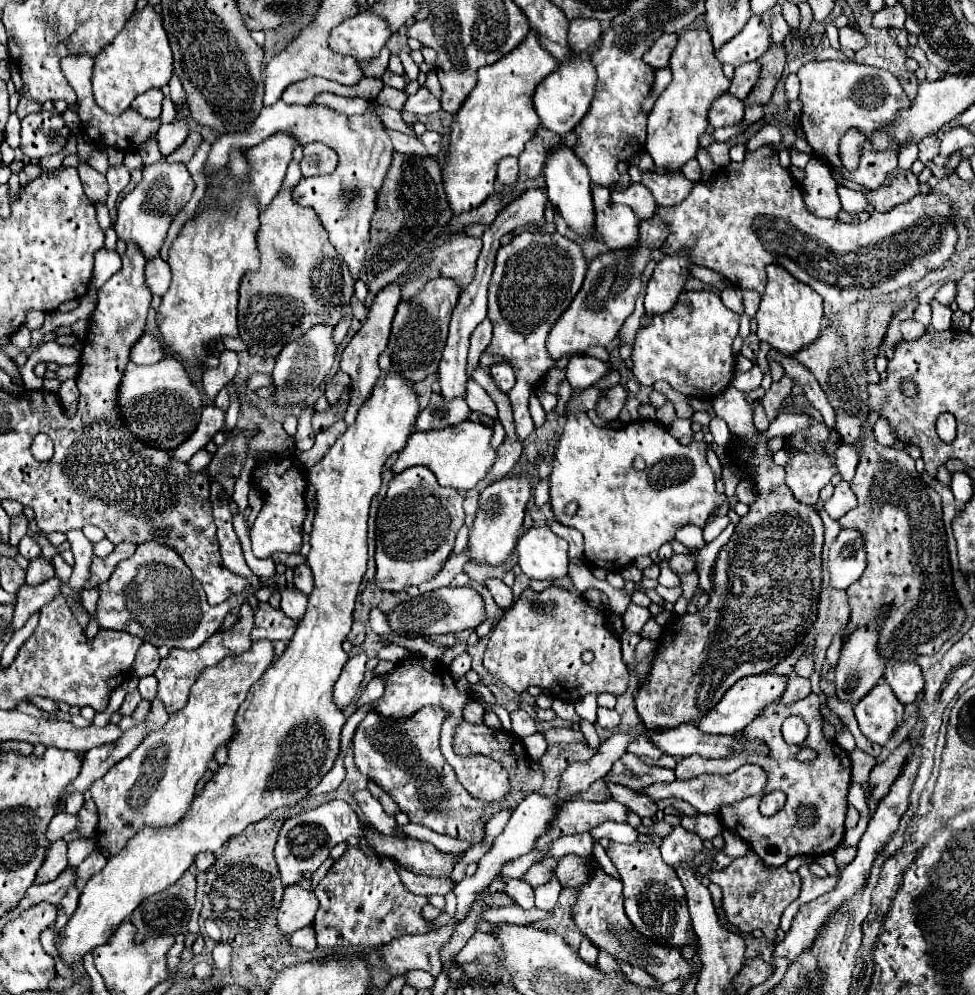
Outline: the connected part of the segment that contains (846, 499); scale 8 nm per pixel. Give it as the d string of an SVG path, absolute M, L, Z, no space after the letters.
M840 482L836 488L834 488L834 494L832 498L824 504L824 510L828 512L828 516L832 520L840 520L846 512L850 512L852 508L856 508L856 496L854 492L850 490L850 484L848 482Z

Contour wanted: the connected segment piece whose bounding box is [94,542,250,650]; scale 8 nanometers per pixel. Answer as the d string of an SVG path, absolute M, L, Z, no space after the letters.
M156 542L140 544L134 556L120 562L110 580L98 586L98 594L100 596L94 616L100 628L126 630L140 640L154 644L156 648L168 646L186 650L198 648L204 640L216 634L228 614L238 616L240 604L246 604L250 596L250 592L242 592L232 596L224 604L210 606L206 602L202 584L194 580L182 556L174 548Z

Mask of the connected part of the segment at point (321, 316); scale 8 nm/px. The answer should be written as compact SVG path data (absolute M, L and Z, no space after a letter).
M282 188L260 214L256 240L260 266L256 272L246 272L240 282L238 330L250 354L278 356L286 342L300 338L314 324L338 324L356 280L328 240L316 212L296 204L292 190Z

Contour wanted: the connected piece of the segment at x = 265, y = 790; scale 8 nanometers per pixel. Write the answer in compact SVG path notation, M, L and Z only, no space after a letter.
M398 372L384 374L374 386L370 398L362 404L356 422L348 426L336 440L336 444L326 452L326 456L308 470L308 482L316 488L316 516L310 532L310 554L308 566L314 578L314 590L308 596L308 610L304 620L298 624L296 634L292 636L290 646L278 658L274 666L270 666L262 678L250 688L248 698L240 706L236 714L236 734L228 744L228 762L220 766L212 780L206 782L204 790L194 796L190 810L184 818L166 828L144 828L140 830L128 846L108 860L102 872L92 876L80 894L80 902L68 924L64 926L64 942L60 944L60 958L68 964L74 960L82 960L86 952L92 952L96 946L104 944L112 930L126 920L134 912L134 908L148 896L162 892L164 888L176 884L180 876L194 864L200 852L216 852L222 844L240 834L248 824L260 822L270 812L282 806L294 806L310 792L310 786L320 782L336 756L340 746L340 730L346 722L346 716L334 702L334 682L338 680L348 654L342 648L350 626L352 626L352 610L358 596L360 580L366 572L368 562L368 544L366 544L366 522L368 508L372 498L380 490L380 472L388 456L404 450L408 436L414 430L414 422L420 414L420 396L414 390L414 384L408 384Z

